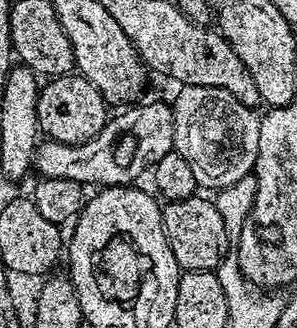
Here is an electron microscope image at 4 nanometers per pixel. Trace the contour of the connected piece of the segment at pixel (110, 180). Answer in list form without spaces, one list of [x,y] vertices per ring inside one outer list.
[[[133,103],[125,107],[121,116],[113,115],[104,129],[92,140],[81,144],[63,144],[57,140],[45,139],[37,143],[34,159],[35,171],[43,178],[70,178],[85,186],[128,186],[166,154],[170,154],[174,144],[173,105]]]

